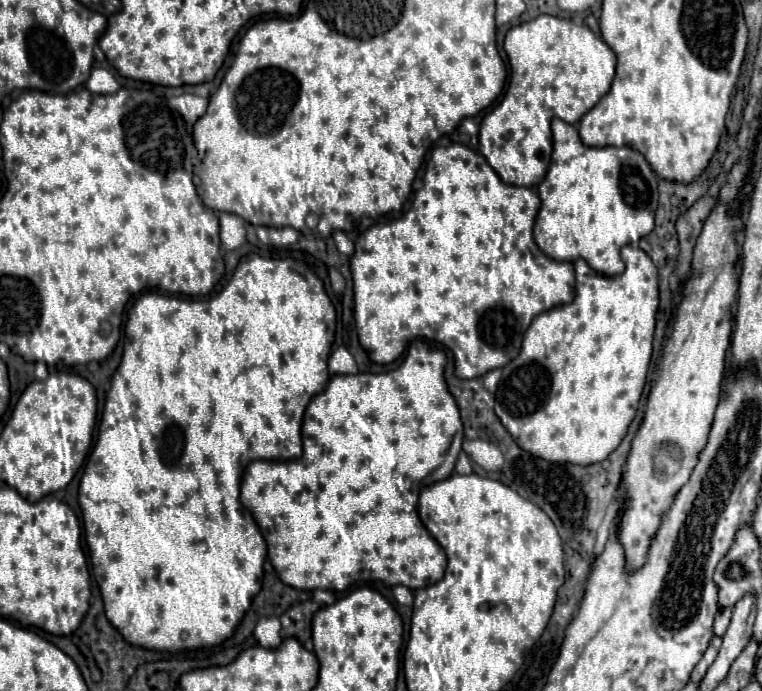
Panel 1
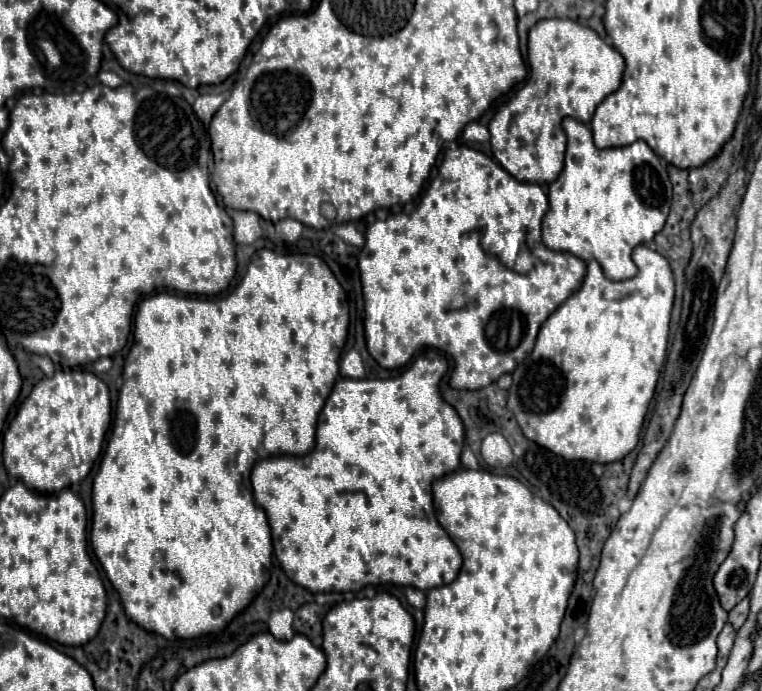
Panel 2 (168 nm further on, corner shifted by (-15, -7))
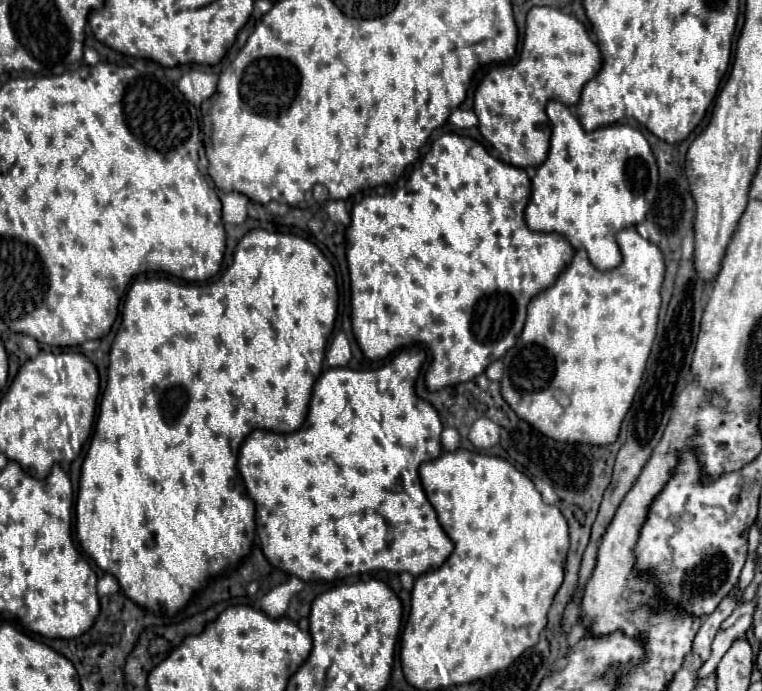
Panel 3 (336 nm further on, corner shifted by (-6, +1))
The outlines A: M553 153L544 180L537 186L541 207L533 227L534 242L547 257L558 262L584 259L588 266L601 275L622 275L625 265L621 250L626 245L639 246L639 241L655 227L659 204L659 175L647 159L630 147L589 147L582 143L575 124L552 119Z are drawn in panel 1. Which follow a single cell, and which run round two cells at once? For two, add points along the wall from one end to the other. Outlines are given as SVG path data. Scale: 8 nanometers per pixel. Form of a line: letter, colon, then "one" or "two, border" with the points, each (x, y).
A: one

